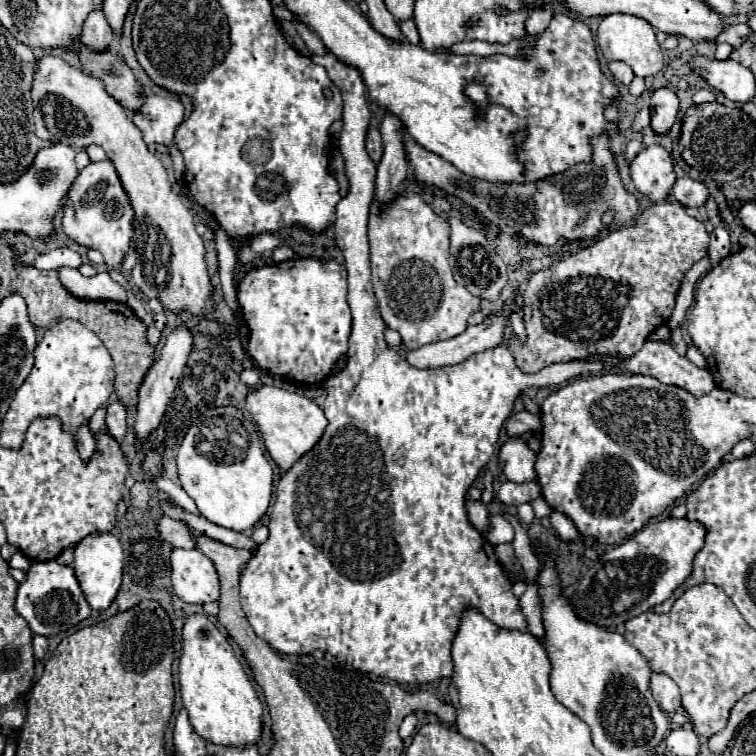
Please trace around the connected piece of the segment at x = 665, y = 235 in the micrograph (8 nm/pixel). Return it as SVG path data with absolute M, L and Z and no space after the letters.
M664 201L648 207L632 227L620 227L598 239L586 249L580 249L556 265L532 271L522 291L522 309L526 323L526 339L520 341L512 335L506 341L508 351L514 355L516 365L524 373L538 373L540 369L562 363L586 359L590 355L632 357L644 341L656 331L674 311L676 293L684 273L706 255L708 231L690 217L678 201Z

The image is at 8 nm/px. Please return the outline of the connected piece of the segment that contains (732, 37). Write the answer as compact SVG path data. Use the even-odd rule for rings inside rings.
M728 25L722 29L722 33L714 39L716 45L718 43L730 43L730 45L740 45L740 41L744 41L748 35L752 33L752 29L748 25Z

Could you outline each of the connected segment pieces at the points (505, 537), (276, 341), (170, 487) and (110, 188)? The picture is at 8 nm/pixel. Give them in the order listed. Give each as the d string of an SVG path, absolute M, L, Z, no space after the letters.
M500 515L490 517L490 521L492 521L492 529L486 535L488 541L492 541L494 545L498 545L498 543L510 543L512 537L514 537L514 527L504 517L500 517Z
M312 257L304 259L288 259L284 263L266 265L260 269L252 269L238 285L238 303L244 315L244 321L250 329L248 355L260 365L260 369L270 371L274 375L288 377L298 383L322 383L340 355L348 349L350 337L350 307L346 301L348 293L348 273L344 265L334 259L322 263Z
M160 477L160 487L158 489L164 489L182 509L186 509L186 511L190 511L190 513L196 513L198 515L198 509L196 509L196 505L192 503L192 499L186 495L186 491L178 485L178 483L174 483L174 481L170 481L170 479L166 479L166 477Z
M110 159L90 163L80 171L80 177L76 179L76 185L72 185L68 205L64 205L62 213L62 227L70 239L84 247L98 249L110 269L116 269L122 263L134 237L134 209Z

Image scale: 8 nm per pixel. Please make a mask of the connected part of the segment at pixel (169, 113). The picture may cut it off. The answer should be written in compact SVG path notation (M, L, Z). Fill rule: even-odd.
M148 95L142 113L132 115L132 121L144 133L148 145L166 145L174 161L174 175L180 181L184 175L184 159L174 143L174 131L184 121L184 105L178 95Z

